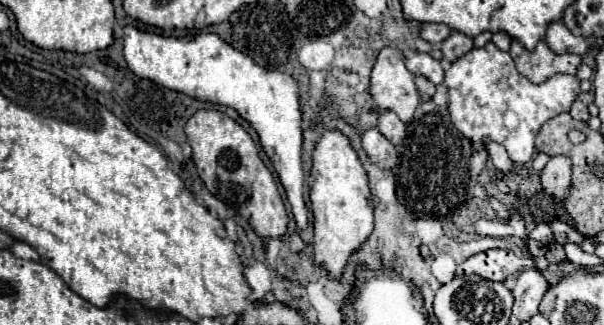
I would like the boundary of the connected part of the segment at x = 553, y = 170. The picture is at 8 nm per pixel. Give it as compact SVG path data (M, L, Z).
M565 155L551 157L545 169L541 171L541 183L545 193L563 201L565 193L569 193L569 181L571 181L571 159Z

